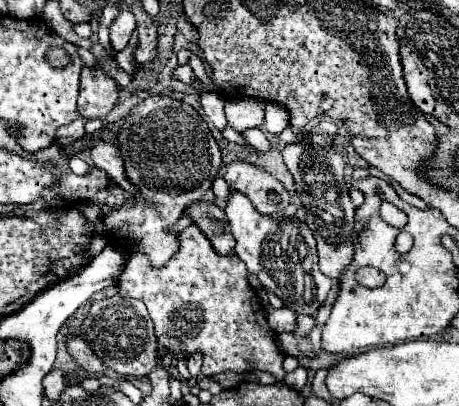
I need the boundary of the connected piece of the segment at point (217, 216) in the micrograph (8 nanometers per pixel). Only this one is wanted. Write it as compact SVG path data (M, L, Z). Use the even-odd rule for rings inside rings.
M201 200L201 202L193 202L193 206L189 206L189 210L185 210L185 214L189 214L193 218L193 222L205 232L205 236L211 240L213 248L219 254L233 252L235 238L229 232L229 222L221 208L217 208L213 202Z

